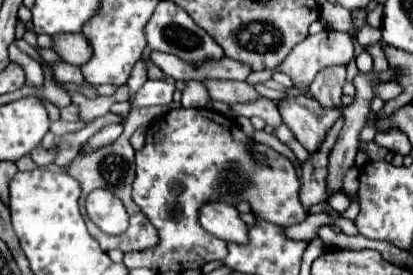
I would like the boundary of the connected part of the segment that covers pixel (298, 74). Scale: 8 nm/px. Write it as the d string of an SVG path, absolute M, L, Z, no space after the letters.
M324 28L320 34L308 36L296 44L278 70L292 76L296 88L308 90L310 82L322 68L332 64L348 64L352 54L352 38L346 32Z

